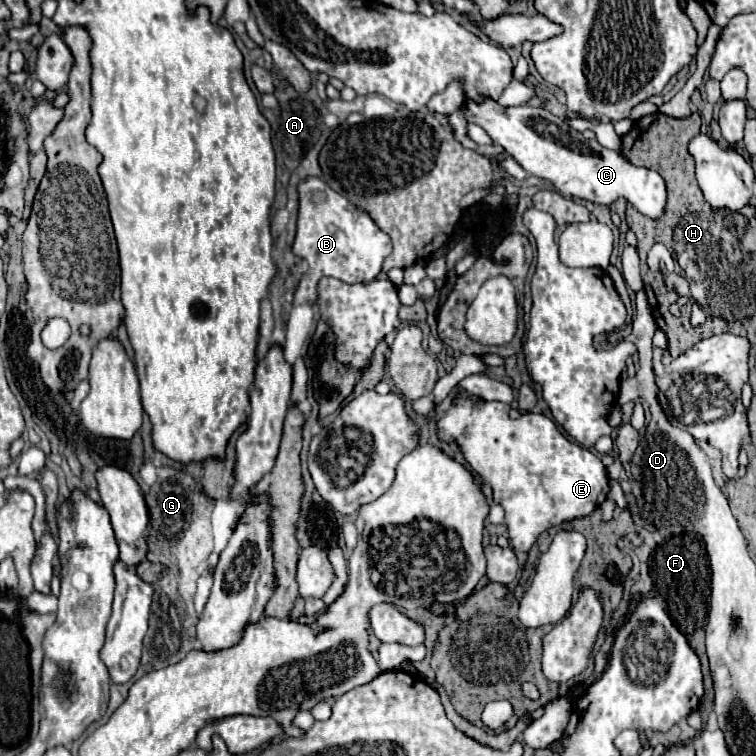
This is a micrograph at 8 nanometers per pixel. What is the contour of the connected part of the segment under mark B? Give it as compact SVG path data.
M307 177L299 181L299 219L293 253L307 259L309 271L303 275L295 291L295 303L313 301L321 277L335 277L343 283L373 281L383 267L385 257L391 253L391 239L383 233L369 215L357 211L343 195L335 193L325 181Z

